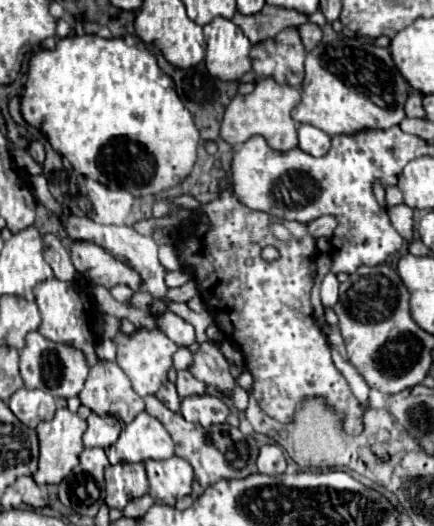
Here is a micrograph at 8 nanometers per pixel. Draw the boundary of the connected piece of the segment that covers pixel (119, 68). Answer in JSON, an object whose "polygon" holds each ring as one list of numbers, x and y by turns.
{"polygon":[[72,34,68,38,58,40,56,50,40,50,40,52,36,52,30,58,30,66,28,66,28,82,26,82,24,96,22,96,22,116,34,128,36,128,36,122,42,122,40,130,48,136,50,146,58,154,62,154,72,164,72,168,76,172,80,172,82,176,86,176,90,180,102,182,102,184,106,184,112,190,126,190,126,192,130,192,134,196,154,196,154,194,160,194,166,188,172,188,172,186,180,184,192,172,192,166,196,162,198,130,194,126,192,114,184,108,184,104,180,102,180,98,176,94,172,78,166,76,158,68,156,56,150,50,136,48,136,46,126,46,126,42,122,38,106,40,106,38,100,38,100,36,88,36,88,34,86,36,76,36,76,34]]}

